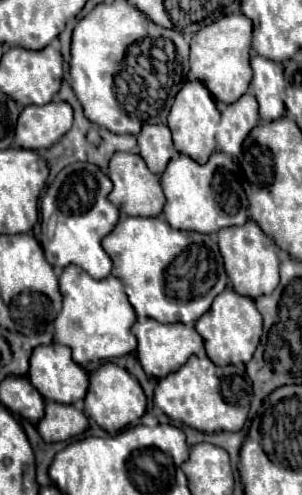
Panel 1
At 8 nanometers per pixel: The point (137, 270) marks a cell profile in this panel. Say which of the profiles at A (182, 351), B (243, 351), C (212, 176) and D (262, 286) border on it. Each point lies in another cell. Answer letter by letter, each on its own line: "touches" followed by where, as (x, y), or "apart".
A: touches (171, 323)
B: touches (211, 304)
C: touches (185, 230)
D: touches (222, 259)

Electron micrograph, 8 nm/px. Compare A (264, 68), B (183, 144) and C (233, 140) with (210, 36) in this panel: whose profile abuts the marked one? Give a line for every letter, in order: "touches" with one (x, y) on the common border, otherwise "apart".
A: touches (252, 72)
B: touches (206, 88)
C: touches (237, 100)

